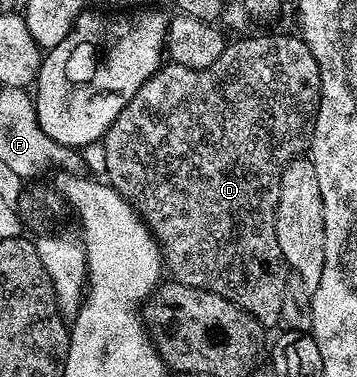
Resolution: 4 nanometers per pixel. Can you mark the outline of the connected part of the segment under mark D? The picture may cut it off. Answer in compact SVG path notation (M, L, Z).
M262 34L258 38L244 38L241 42L229 41L222 56L208 68L195 70L173 64L161 65L156 73L134 92L134 96L118 112L114 124L105 132L102 139L106 150L106 182L116 189L140 213L164 255L167 273L173 279L187 286L202 288L238 304L250 316L254 316L265 328L275 327L280 321L282 304L288 290L290 271L278 248L276 235L276 209L280 191L280 174L285 166L309 145L312 124L316 121L316 110L320 106L320 69L318 62L305 44L303 38L292 34Z

